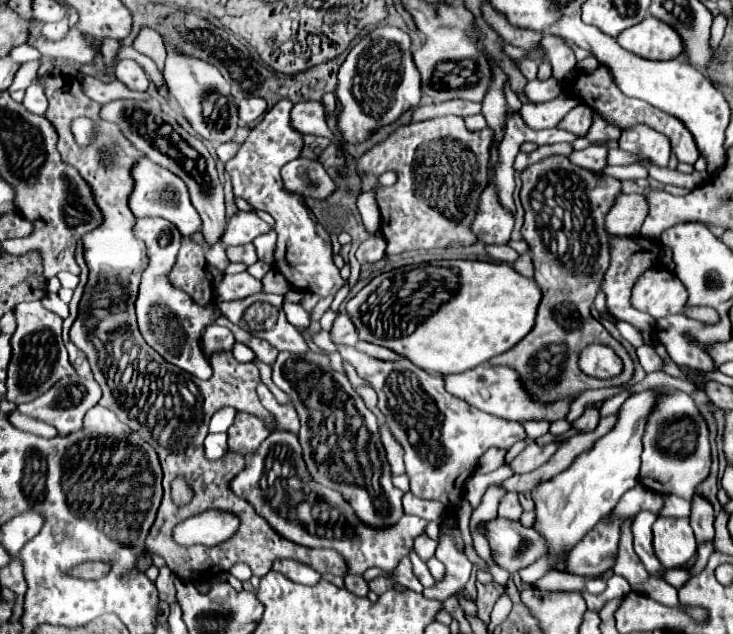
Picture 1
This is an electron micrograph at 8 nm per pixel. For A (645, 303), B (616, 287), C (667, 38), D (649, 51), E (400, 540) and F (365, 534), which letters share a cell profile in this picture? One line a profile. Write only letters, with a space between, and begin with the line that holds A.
A
B
C D
E F

